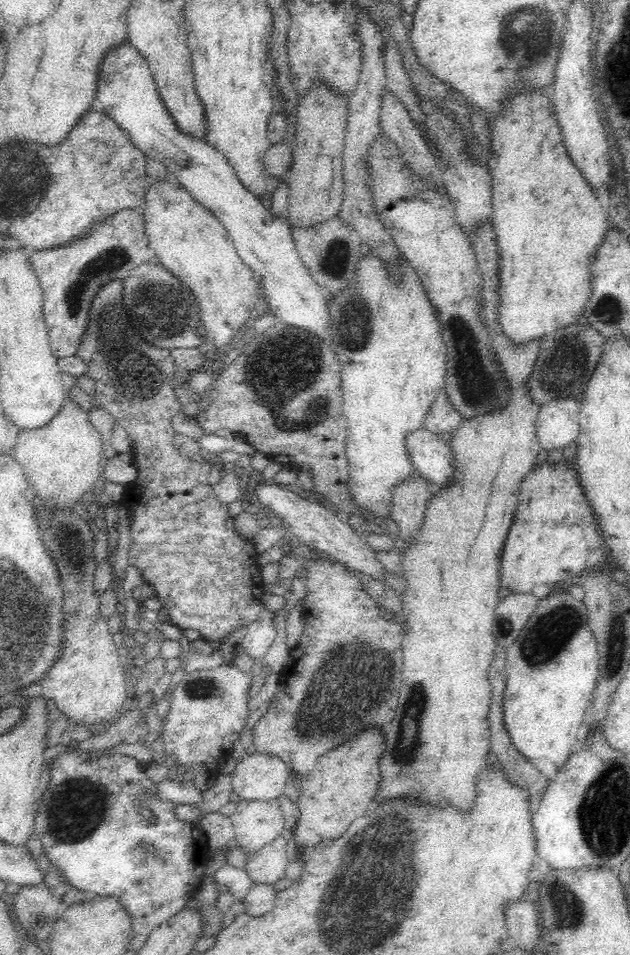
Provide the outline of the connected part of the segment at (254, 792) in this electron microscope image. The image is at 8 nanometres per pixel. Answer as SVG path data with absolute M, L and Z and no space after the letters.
M255 752L252 755L246 755L236 765L232 775L233 792L241 800L269 801L277 799L284 795L284 785L291 774L288 765L282 759L268 754Z

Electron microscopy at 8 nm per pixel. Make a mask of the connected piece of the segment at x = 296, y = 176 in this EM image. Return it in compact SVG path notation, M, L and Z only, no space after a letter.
M318 83L305 97L299 97L293 161L287 173L287 209L285 220L290 228L309 229L334 220L343 197L343 148L347 130L348 97L334 93Z

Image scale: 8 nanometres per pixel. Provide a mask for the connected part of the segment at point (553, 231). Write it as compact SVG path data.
M524 89L514 91L511 99L505 104L506 110L504 110L504 114L499 114L498 118L491 122L492 154L489 154L488 159L488 169L492 181L493 209L491 223L493 224L494 233L496 233L496 247L498 247L498 255L500 255L498 268L496 268L496 283L498 283L498 288L496 288L496 299L498 299L498 304L496 304L496 323L500 325L501 332L518 348L522 348L526 344L532 344L532 342L541 342L548 336L554 336L554 332L578 323L579 318L584 315L587 300L592 292L591 266L595 261L599 246L602 244L610 227L610 221L606 220L596 193L592 191L588 181L584 179L580 170L576 168L576 165L568 157L566 147L562 143L560 125L557 123L557 118L550 115L551 101L551 96L542 95L538 91L524 91Z

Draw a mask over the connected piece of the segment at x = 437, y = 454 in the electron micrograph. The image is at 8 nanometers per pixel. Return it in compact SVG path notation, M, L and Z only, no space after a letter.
M424 428L408 435L406 444L411 465L425 482L430 481L439 488L454 483L455 458L448 442Z

